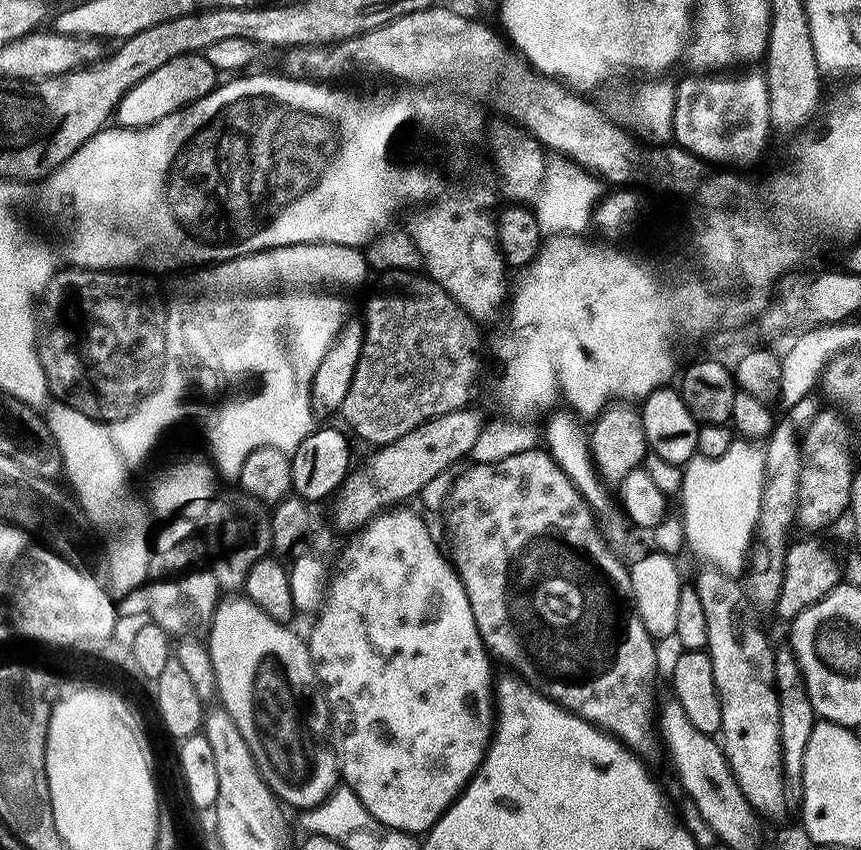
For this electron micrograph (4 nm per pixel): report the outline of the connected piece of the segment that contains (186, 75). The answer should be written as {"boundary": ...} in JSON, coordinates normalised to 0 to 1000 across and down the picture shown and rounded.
{"boundary":[[[235,64],[208,66],[193,78],[184,78],[177,87],[165,92],[145,113],[132,129],[132,141],[141,151],[171,151],[173,146],[182,146],[188,139],[208,132],[210,127],[233,118],[251,107],[253,86],[249,78]]]}

